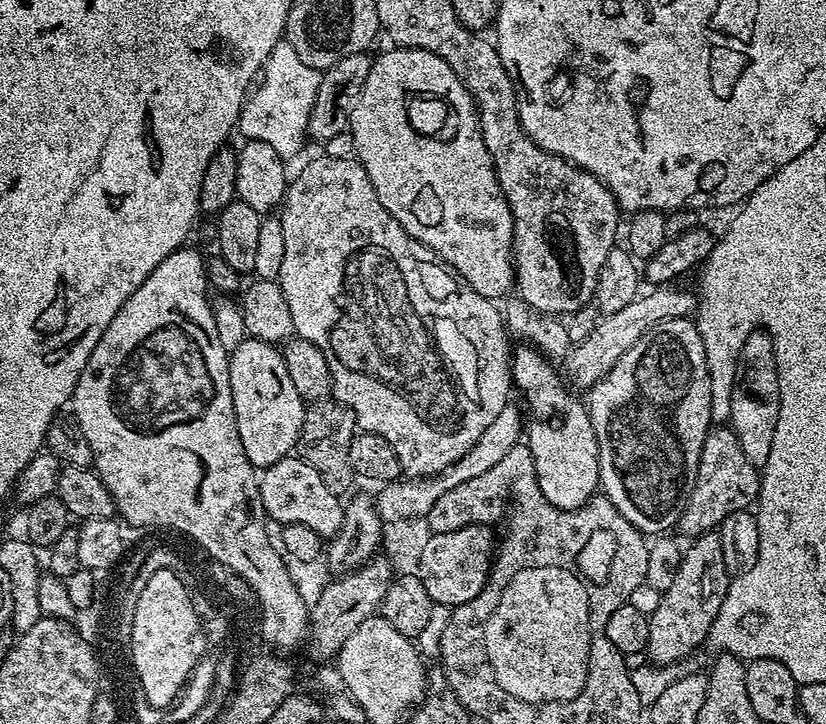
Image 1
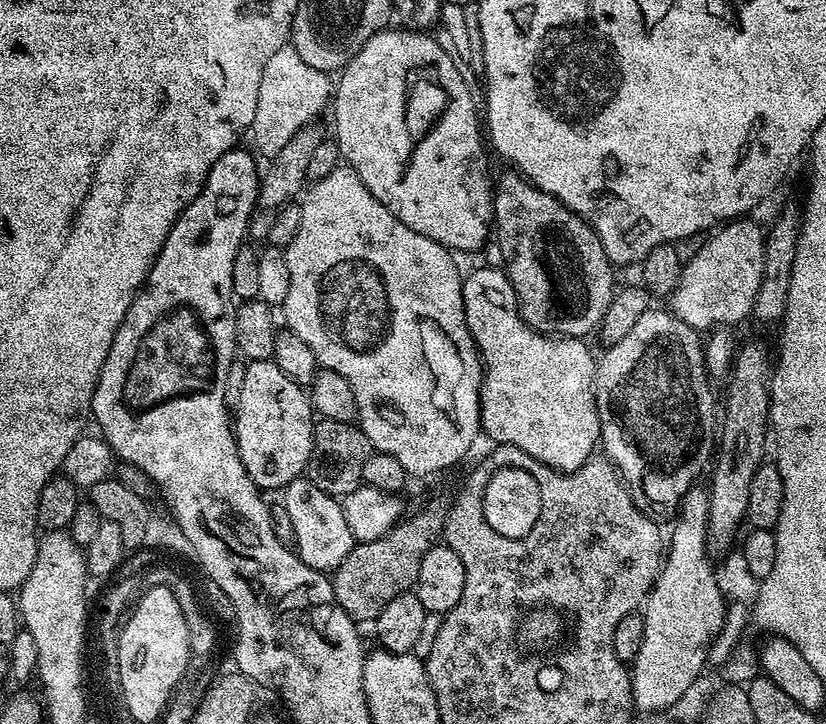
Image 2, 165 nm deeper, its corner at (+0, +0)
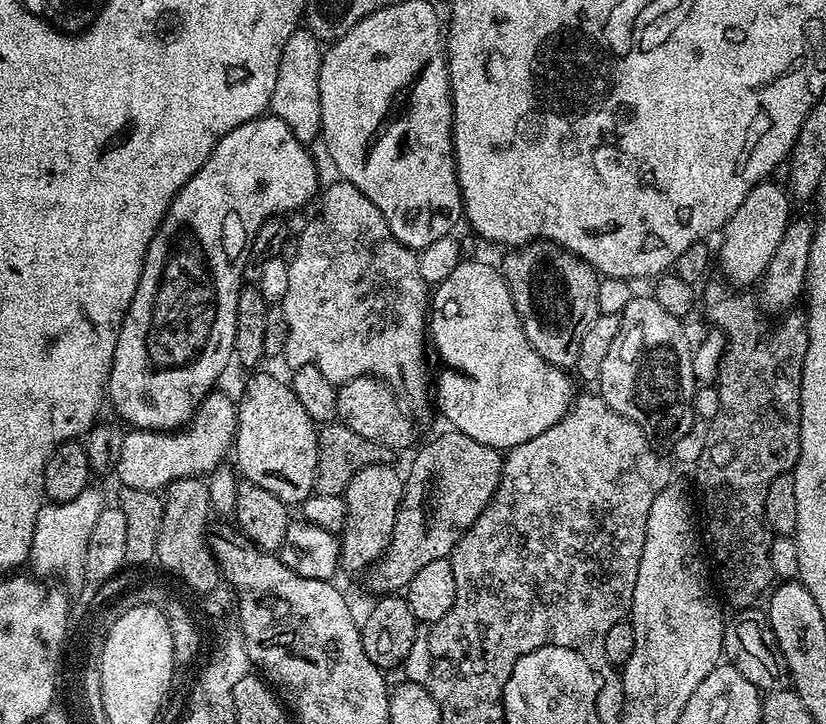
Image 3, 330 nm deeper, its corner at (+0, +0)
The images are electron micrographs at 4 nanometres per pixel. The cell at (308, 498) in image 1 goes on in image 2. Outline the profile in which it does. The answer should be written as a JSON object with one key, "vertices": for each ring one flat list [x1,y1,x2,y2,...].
{"vertices":[[307,478,291,480,282,490,282,496,282,503,290,514,296,555,315,572,335,573,346,554,350,554,354,543,350,526,346,526,343,503,337,497,326,494,326,490,318,490,318,486]]}

